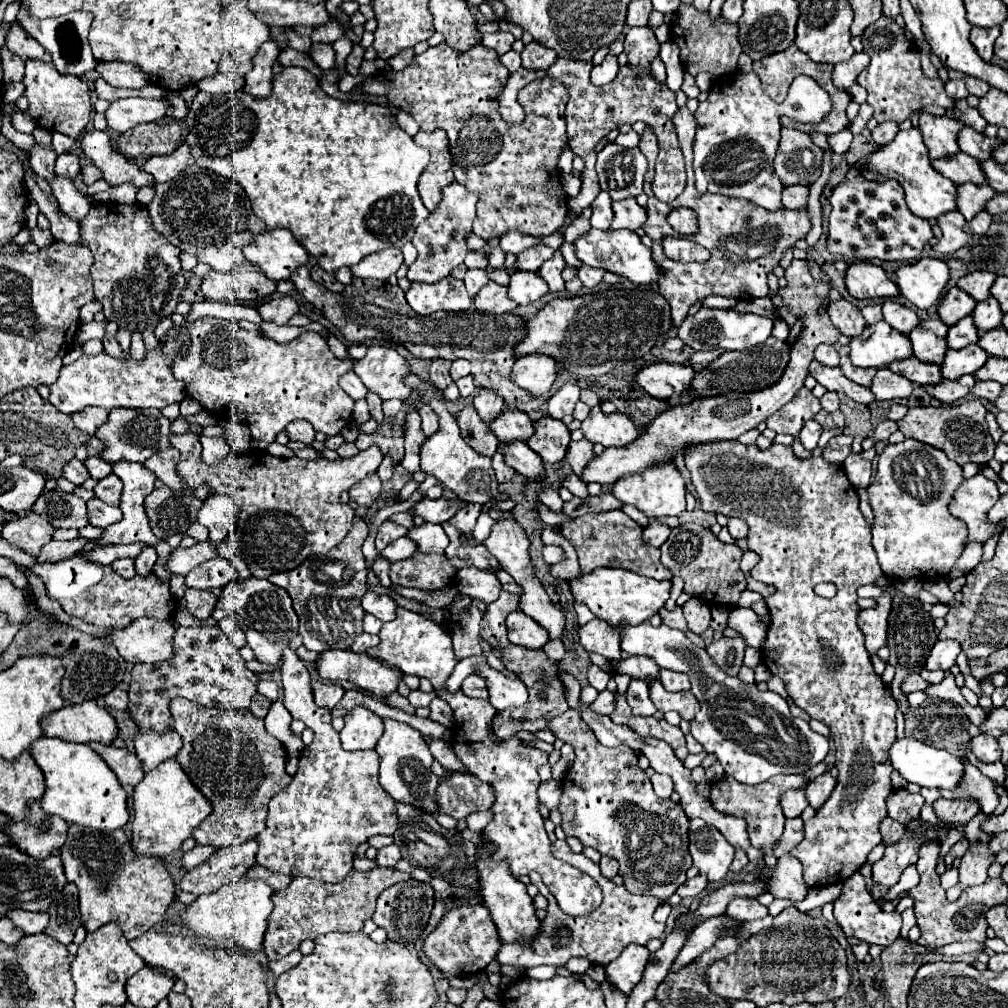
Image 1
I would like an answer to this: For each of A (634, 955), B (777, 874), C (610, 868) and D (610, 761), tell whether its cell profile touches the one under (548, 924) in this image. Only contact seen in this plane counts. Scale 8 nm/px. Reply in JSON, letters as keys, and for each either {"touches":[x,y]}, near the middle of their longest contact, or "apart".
{"A":{"touches":[624,948]},"B":"apart","C":{"touches":[602,872]},"D":{"touches":[643,891]}}

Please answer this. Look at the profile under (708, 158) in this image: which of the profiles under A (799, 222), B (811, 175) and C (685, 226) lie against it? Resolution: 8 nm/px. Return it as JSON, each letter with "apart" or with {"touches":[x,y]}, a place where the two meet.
{"A":{"touches":[719,193]},"B":{"touches":[773,160]},"C":"apart"}

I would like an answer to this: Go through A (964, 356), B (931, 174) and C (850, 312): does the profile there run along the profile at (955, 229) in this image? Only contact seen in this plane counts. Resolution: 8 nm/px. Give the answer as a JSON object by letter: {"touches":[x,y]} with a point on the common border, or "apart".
{"A":"apart","B":{"touches":[945,213]},"C":"apart"}

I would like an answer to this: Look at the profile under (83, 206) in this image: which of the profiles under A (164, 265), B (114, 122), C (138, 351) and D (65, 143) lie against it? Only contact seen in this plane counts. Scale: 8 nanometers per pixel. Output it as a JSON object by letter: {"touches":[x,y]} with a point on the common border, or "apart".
{"A":{"touches":[86,214]},"B":"apart","C":"apart","D":"apart"}

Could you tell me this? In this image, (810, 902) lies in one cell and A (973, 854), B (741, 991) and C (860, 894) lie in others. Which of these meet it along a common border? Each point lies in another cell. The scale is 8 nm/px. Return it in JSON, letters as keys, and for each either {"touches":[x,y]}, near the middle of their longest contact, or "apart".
{"A":"apart","B":{"touches":[799,908]},"C":{"touches":[840,892]}}

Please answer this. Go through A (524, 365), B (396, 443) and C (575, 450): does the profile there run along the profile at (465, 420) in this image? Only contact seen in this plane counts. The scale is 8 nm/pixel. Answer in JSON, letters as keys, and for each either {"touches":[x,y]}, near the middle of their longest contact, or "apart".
{"A":"apart","B":"apart","C":"apart"}

